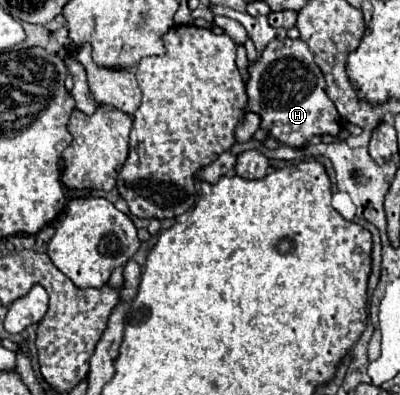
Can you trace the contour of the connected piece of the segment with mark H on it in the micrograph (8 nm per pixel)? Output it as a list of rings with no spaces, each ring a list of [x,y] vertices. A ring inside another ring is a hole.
[[[291,38],[271,40],[261,52],[261,56],[255,62],[249,62],[247,72],[249,72],[249,80],[245,84],[245,92],[247,92],[245,112],[255,112],[261,118],[261,128],[267,130],[271,138],[279,140],[281,144],[293,146],[293,148],[303,148],[313,136],[323,136],[323,134],[337,136],[339,134],[341,130],[339,112],[335,104],[329,100],[325,92],[327,90],[325,78],[319,66],[315,64],[309,46],[303,40],[291,40]]]

